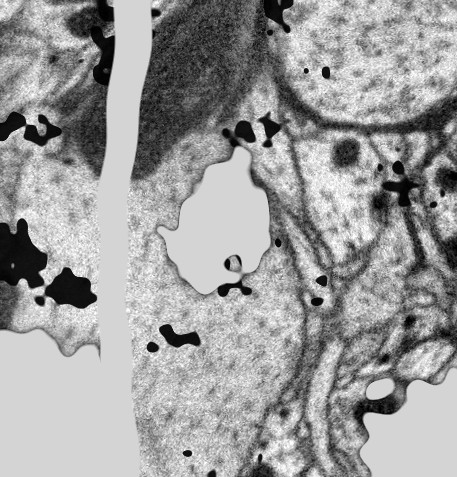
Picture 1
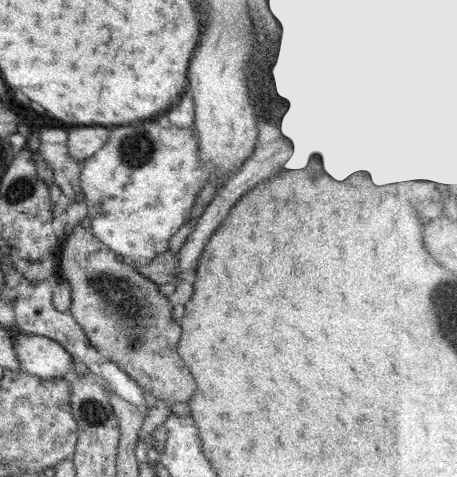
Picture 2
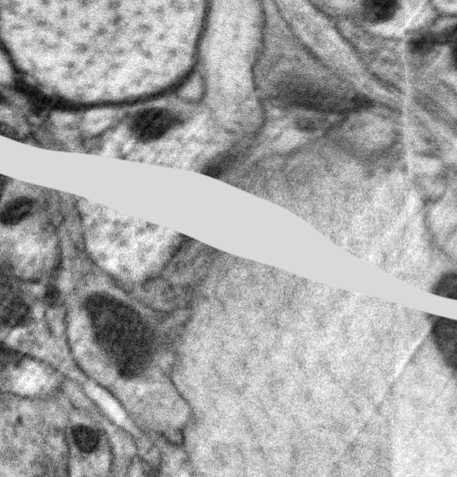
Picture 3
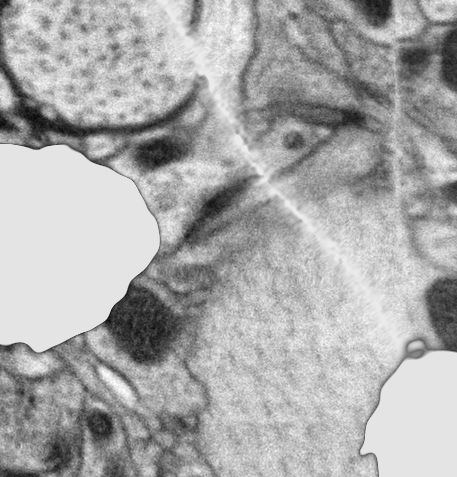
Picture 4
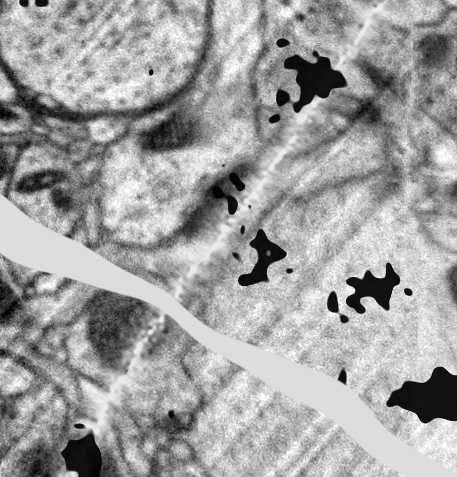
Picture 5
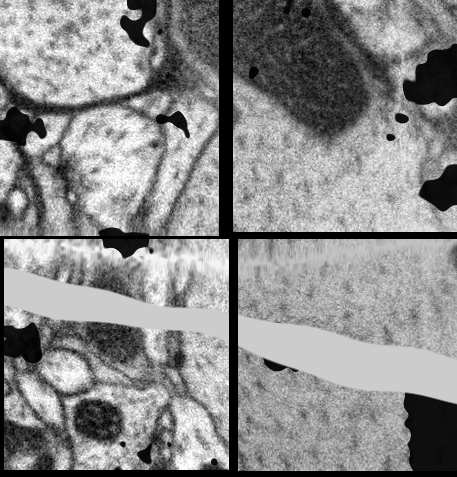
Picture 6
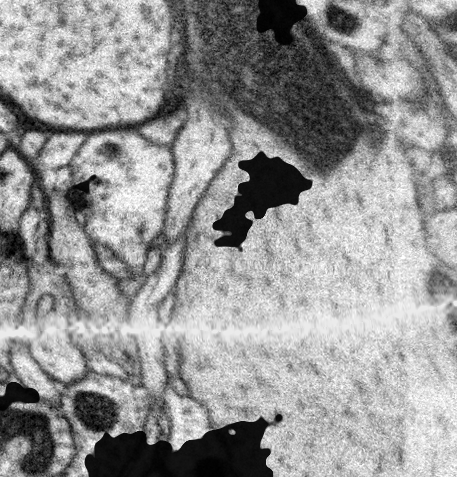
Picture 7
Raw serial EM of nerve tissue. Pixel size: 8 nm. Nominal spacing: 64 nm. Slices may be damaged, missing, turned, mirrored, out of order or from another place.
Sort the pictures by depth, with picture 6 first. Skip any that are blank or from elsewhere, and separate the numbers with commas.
6, 7, 1, 2, 3, 4, 5

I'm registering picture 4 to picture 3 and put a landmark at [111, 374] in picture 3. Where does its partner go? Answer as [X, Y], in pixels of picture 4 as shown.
[124, 357]

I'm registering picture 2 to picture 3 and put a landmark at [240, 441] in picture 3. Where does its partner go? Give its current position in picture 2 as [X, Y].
[250, 411]

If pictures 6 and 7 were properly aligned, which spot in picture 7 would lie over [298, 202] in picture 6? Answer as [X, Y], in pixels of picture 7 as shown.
[294, 221]

